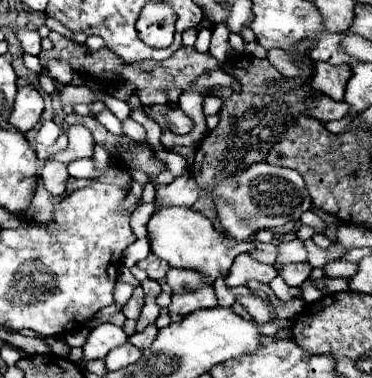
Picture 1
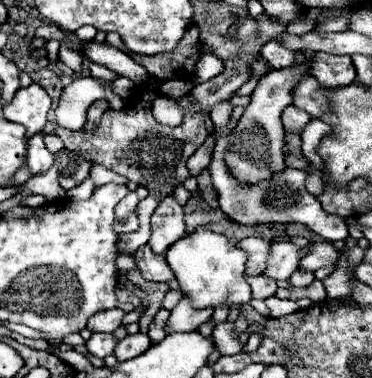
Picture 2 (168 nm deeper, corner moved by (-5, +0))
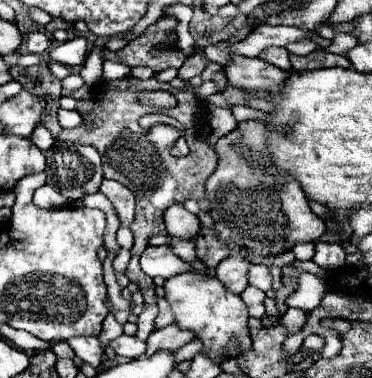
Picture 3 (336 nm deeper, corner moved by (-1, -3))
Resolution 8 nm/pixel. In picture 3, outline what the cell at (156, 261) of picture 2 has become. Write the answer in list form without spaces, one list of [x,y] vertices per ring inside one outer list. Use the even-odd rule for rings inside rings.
[[[148,246],[140,258],[140,266],[144,274],[148,274],[150,278],[156,278],[156,276],[170,278],[176,272],[182,272],[184,268],[188,268],[188,264],[178,256],[174,256],[168,246]]]

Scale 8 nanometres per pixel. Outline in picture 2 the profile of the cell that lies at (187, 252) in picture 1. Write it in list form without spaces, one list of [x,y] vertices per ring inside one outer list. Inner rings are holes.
[[[202,227],[196,233],[186,235],[166,251],[166,261],[174,271],[174,277],[180,283],[182,293],[188,295],[188,299],[192,301],[192,305],[196,305],[196,309],[242,307],[252,299],[250,285],[246,283],[244,277],[246,253],[230,245],[228,239],[218,233],[212,233]]]

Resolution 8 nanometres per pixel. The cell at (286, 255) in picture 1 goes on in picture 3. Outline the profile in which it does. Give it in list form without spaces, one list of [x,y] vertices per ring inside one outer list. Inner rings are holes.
[[[252,264],[250,272],[248,272],[248,282],[250,286],[256,286],[260,290],[270,290],[270,282],[272,282],[272,274],[270,268],[264,264]]]

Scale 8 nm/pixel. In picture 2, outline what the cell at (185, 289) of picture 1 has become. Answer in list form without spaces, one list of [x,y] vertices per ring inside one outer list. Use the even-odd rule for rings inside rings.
[[[182,297],[180,303],[172,309],[172,315],[166,323],[166,333],[198,331],[198,327],[206,323],[210,317],[212,317],[212,309],[194,309],[190,305],[190,299]]]

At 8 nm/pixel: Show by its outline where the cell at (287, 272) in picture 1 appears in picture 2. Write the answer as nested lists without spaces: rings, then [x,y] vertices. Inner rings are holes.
[[[318,241],[318,243],[312,243],[310,253],[300,261],[300,267],[316,271],[326,265],[336,265],[338,259],[340,259],[340,251],[332,243]]]

